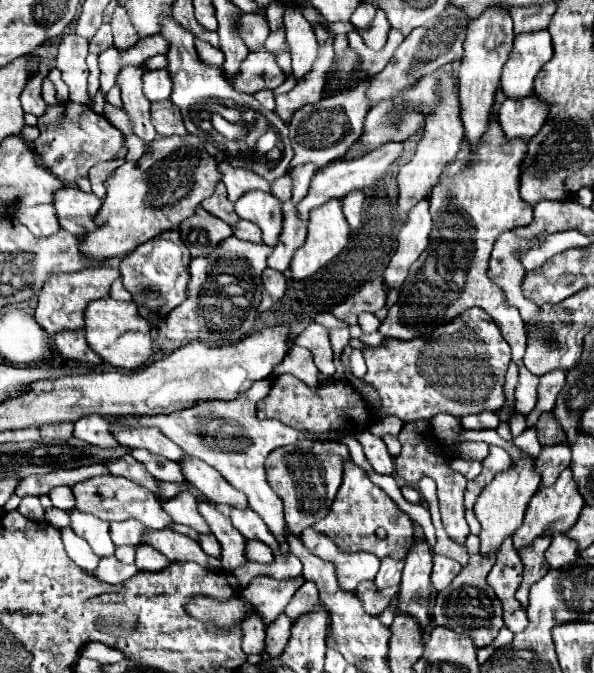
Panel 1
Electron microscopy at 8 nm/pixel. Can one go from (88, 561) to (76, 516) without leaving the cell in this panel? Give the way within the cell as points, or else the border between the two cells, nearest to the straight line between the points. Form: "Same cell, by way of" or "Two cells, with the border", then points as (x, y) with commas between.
Two cells, with the border (70, 526), (72, 531), (76, 535), (83, 537), (92, 548), (92, 551), (101, 558)

